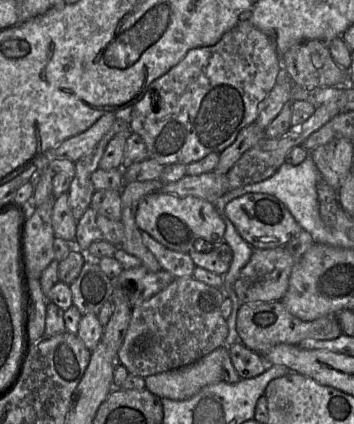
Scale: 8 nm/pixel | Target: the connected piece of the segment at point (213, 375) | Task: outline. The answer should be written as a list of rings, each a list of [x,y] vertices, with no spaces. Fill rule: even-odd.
[[[225,343],[196,362],[145,378],[145,388],[160,398],[187,400],[205,386],[222,381],[222,366],[229,346]]]

